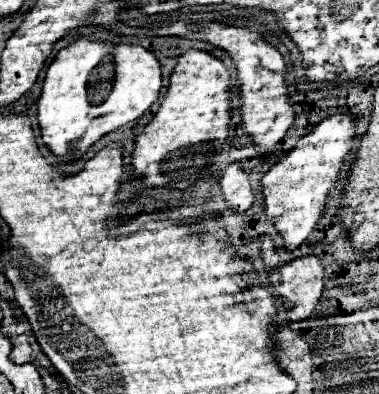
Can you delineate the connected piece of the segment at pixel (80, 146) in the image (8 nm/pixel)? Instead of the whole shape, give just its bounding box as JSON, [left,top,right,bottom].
[36,38,160,162]

